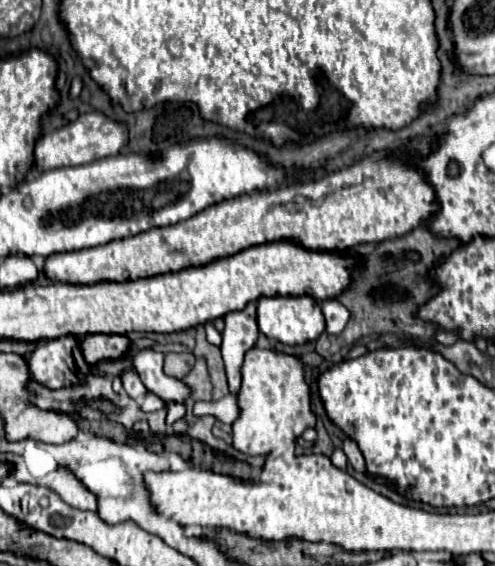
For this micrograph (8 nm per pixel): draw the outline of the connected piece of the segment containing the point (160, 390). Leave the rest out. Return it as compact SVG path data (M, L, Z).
M144 349L134 357L134 367L140 375L140 379L146 389L160 397L162 401L184 401L186 399L186 387L182 381L178 379L170 379L168 375L164 375L162 371L162 353L156 353L152 349Z

